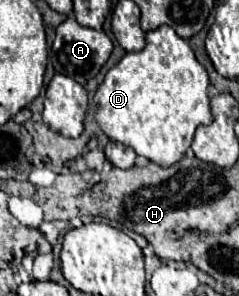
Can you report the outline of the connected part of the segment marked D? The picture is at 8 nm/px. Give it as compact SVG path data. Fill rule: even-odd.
M164 24L146 32L144 50L128 52L108 70L96 90L92 110L110 140L122 142L134 148L138 156L168 168L190 148L194 130L212 122L208 86L208 74L196 60L190 44Z

